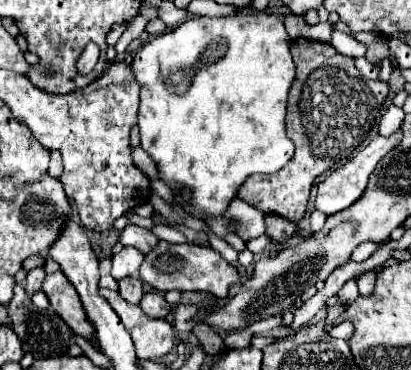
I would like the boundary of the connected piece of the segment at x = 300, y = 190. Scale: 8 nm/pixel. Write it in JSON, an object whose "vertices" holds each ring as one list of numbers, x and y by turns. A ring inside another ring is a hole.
{"vertices":[[295,39,291,43,291,55,295,63,295,81,289,91,289,103,287,103,287,137,295,143,295,155,293,159,285,165,285,169,273,173,273,175,255,175,245,181,245,185,239,189,239,199,245,203,257,207,265,215,277,215,289,221,301,221,307,211,309,203,309,193,313,187,313,181,337,165,339,161,345,161,367,137,371,127,375,125,377,113,387,97,387,83,385,81,369,81,365,79,359,69,355,67,351,57,345,57,337,53,331,45,319,43,319,41,309,41,309,39]]}

